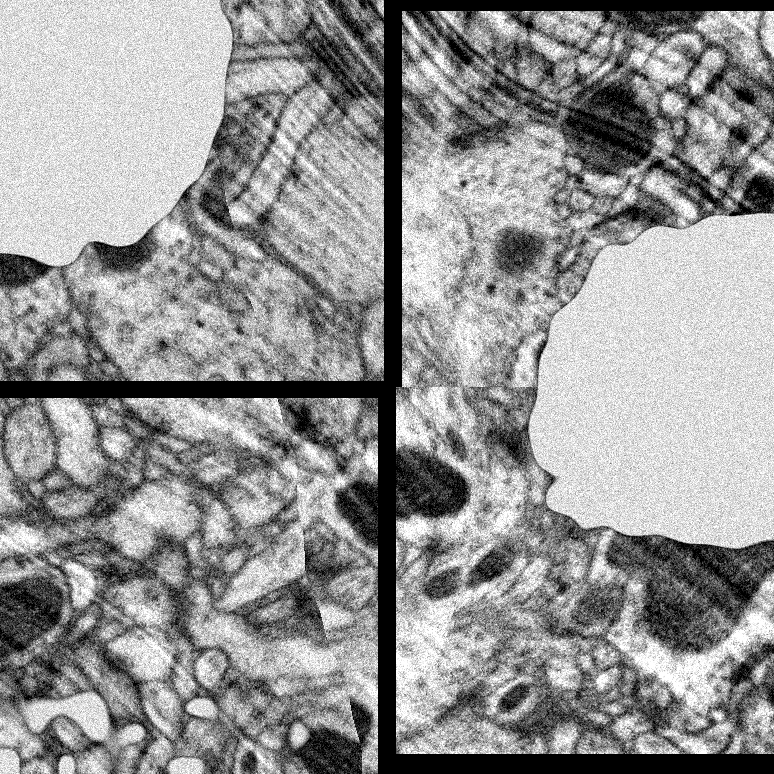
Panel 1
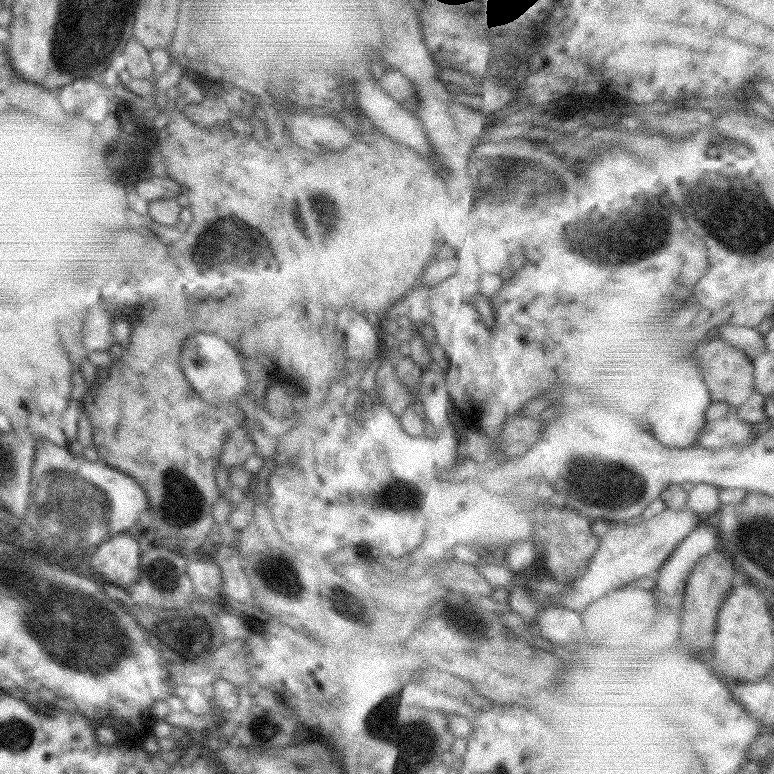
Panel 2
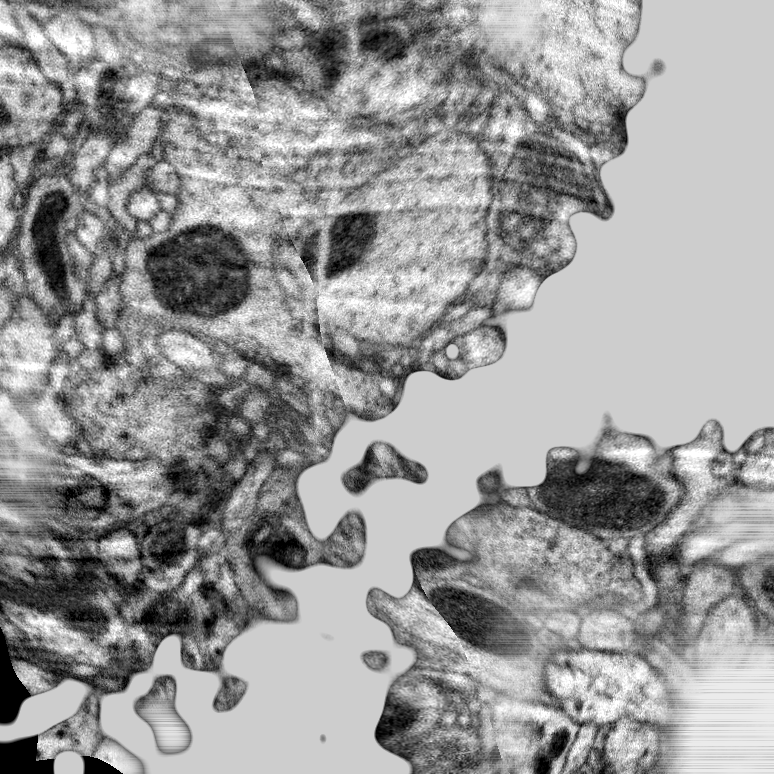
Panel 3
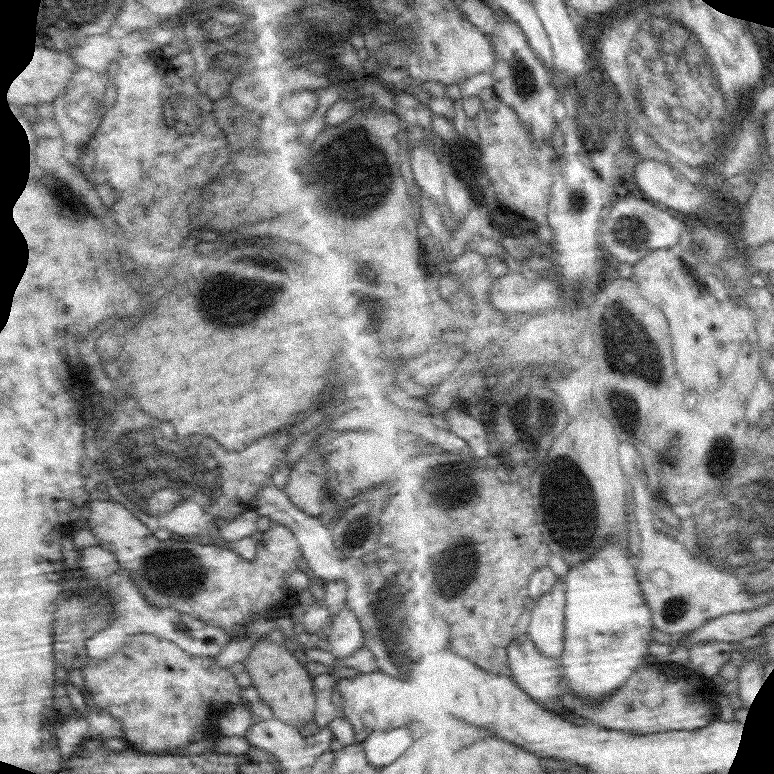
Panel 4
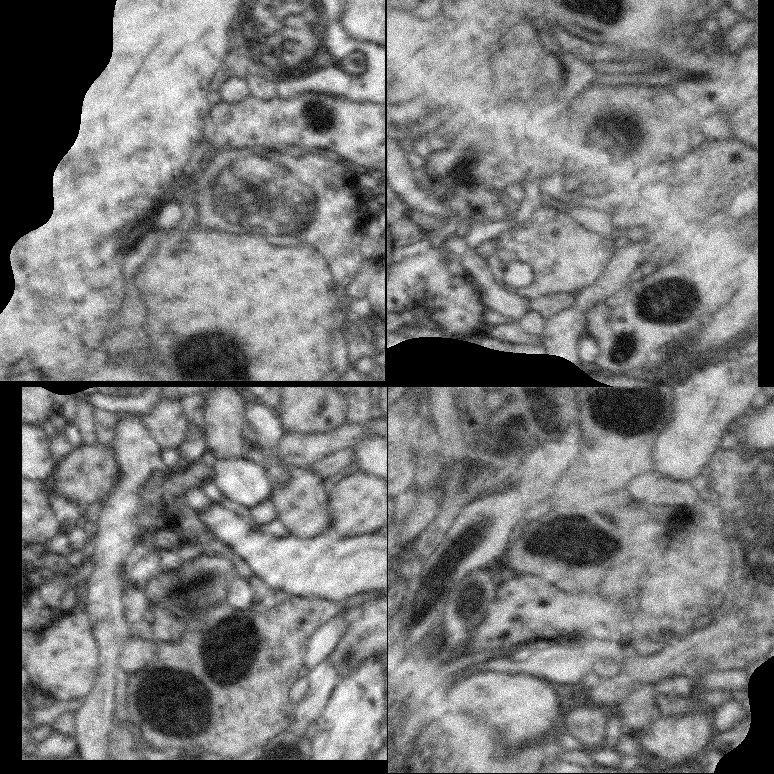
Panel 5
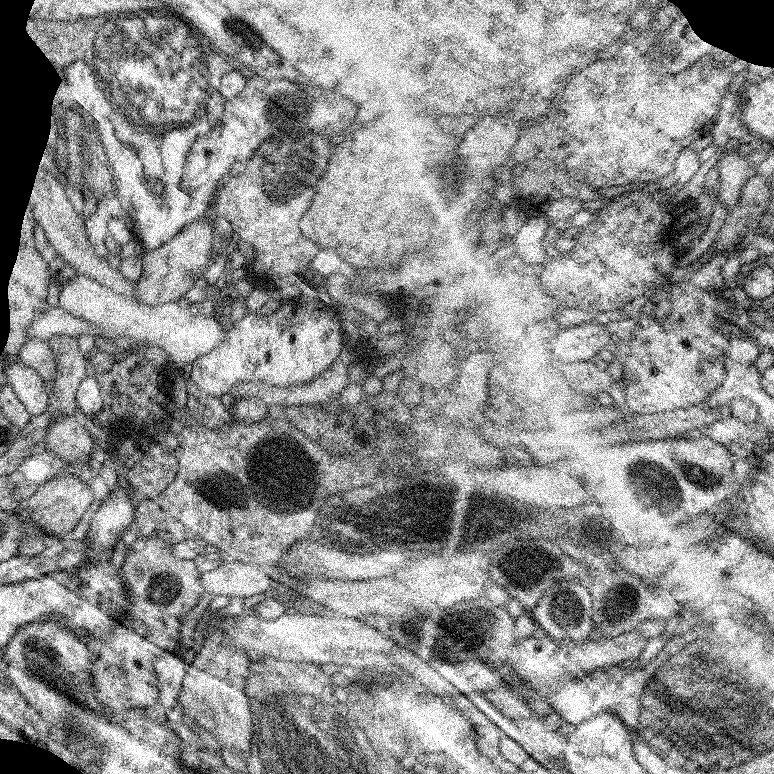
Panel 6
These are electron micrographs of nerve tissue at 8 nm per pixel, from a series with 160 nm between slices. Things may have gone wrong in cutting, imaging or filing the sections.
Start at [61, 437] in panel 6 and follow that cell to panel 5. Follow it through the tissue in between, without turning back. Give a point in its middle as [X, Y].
[301, 503]

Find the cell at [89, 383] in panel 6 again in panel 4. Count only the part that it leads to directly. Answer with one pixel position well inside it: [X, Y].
[382, 749]

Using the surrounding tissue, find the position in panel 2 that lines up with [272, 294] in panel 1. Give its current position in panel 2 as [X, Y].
[447, 302]

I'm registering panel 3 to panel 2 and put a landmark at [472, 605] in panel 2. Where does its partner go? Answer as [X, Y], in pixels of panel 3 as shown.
[490, 608]

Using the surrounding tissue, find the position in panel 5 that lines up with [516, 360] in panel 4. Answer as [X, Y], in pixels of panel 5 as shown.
[494, 443]

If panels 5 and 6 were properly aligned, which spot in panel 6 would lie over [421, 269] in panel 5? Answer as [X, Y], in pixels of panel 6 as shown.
[758, 283]

